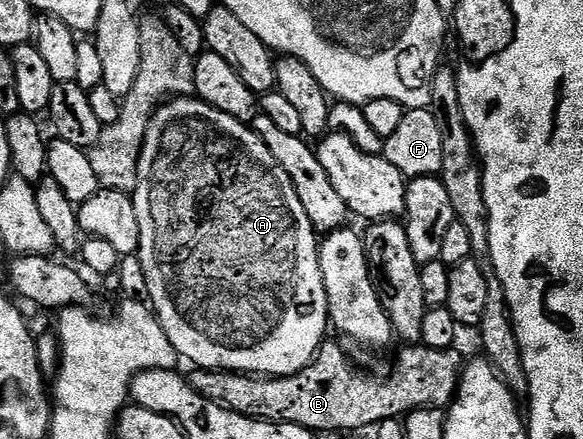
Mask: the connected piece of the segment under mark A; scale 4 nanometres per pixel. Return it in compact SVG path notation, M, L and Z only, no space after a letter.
M195 95L177 97L160 105L151 117L145 143L141 147L133 200L137 211L137 227L141 227L137 256L145 271L149 305L180 358L187 360L188 357L192 366L200 369L222 369L229 373L265 377L288 377L299 373L315 358L329 330L325 281L321 279L319 262L320 238L309 223L309 215L305 215L305 207L301 207L301 199L297 199L297 191L289 175L285 175L285 167L273 159L273 151L265 147L263 138L248 122L233 119L233 115L225 115L225 111L217 111L217 107L200 101Z

